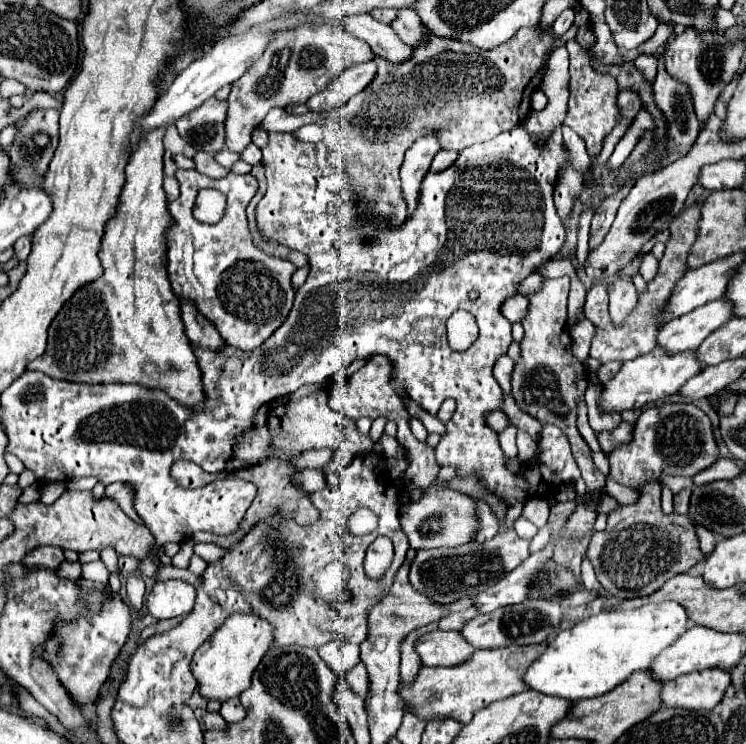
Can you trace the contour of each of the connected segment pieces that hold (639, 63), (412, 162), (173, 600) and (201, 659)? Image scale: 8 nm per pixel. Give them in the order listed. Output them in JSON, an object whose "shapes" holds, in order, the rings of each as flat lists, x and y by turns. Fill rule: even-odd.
{"shapes":[[[639,56,639,58,635,58,635,68,643,74,643,78,647,82,653,82,655,72,657,72,657,58,655,56]],[[429,134,429,136,417,140,405,154,405,162,401,166,401,182,403,182,403,196,407,200,409,214,417,206,421,182,423,182,425,174,429,172,429,164,433,160,433,156,439,150,441,150,439,140,435,138,435,134]],[[183,580,157,582,147,596,149,614,157,620,167,620,189,612,195,604,195,588]],[[233,614,225,620,225,624,199,646,199,650,193,654,191,660,191,672,195,674,199,694,205,700,219,700,227,702,231,698,237,698,247,686,251,686,251,674,261,662,263,654,267,652,269,644,273,640,273,628,263,622,255,614]]]}

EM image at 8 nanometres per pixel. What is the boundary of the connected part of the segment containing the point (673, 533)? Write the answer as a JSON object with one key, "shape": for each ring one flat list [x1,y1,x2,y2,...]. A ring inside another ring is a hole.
{"shape":[[647,482,643,490,637,490,637,502,619,504,607,514,607,530,595,532,591,538,587,556,593,562,599,584,613,598,629,600,649,596,669,578,687,572,701,560,693,520,687,514,663,514,661,490,661,482]]}

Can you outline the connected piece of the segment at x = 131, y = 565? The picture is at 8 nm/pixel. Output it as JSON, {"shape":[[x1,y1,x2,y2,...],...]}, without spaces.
{"shape":[[119,556,118,565,121,572,130,574,138,570,139,560,130,556]]}

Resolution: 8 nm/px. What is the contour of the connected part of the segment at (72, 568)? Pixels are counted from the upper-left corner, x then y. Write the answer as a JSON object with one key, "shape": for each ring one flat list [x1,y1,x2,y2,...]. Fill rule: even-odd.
{"shape":[[61,562,61,566,57,568,57,576,59,578,67,578,67,580,77,580,81,576,81,564,79,562]]}

